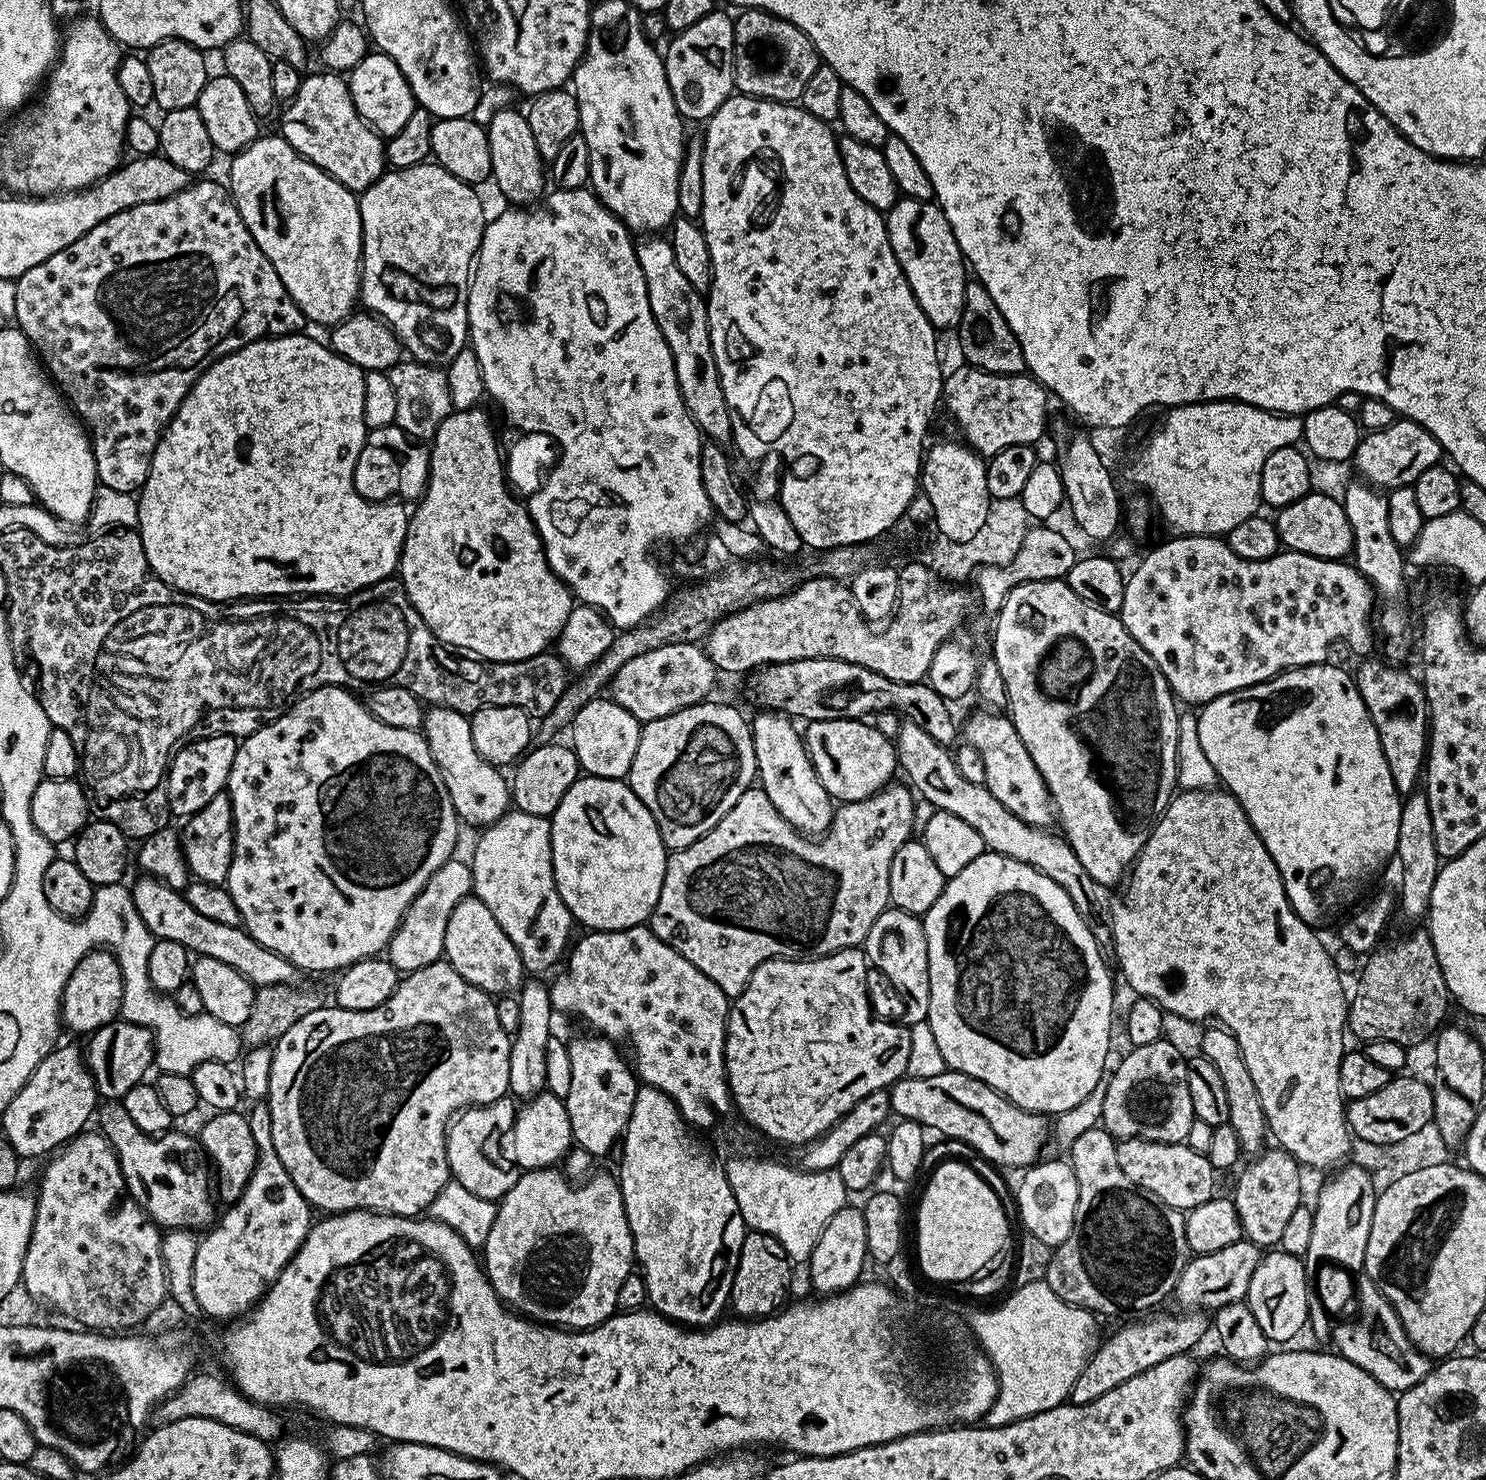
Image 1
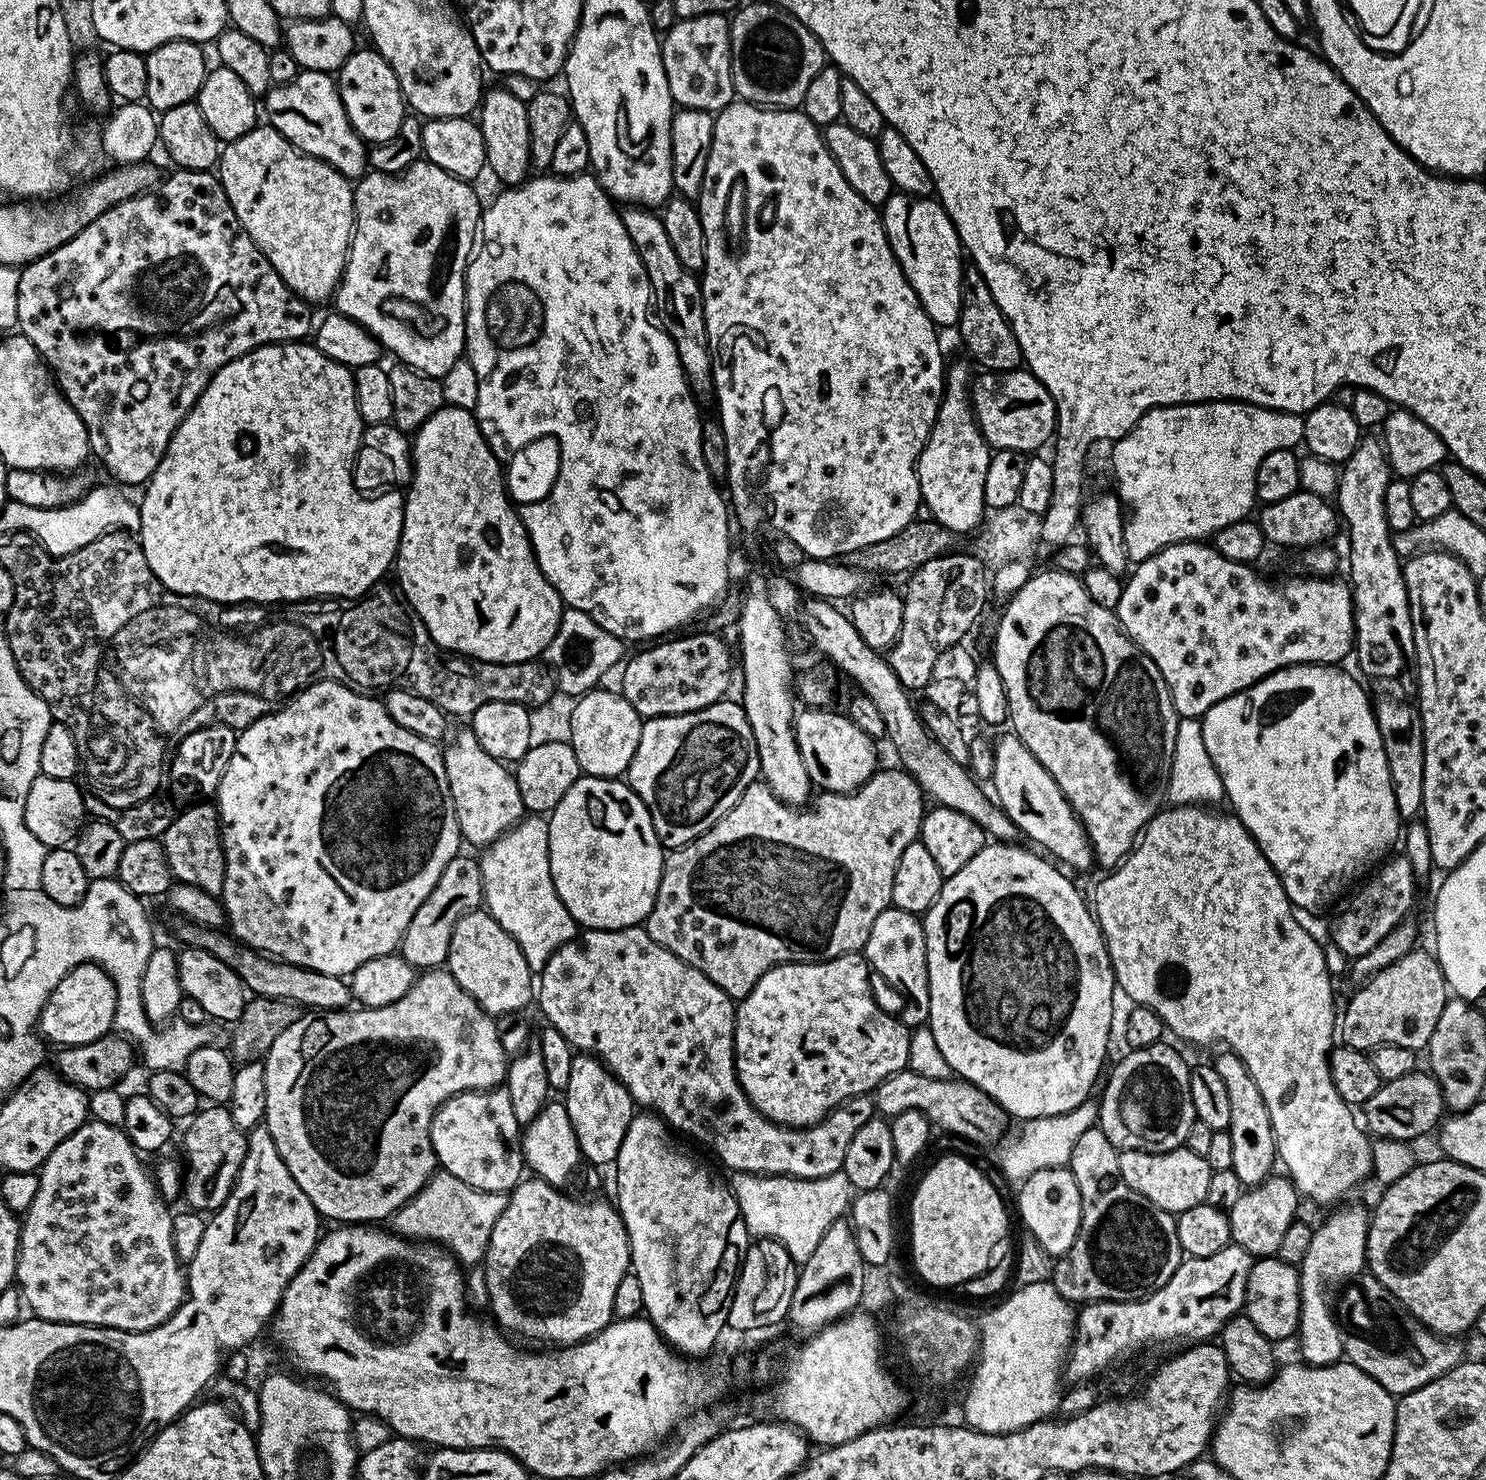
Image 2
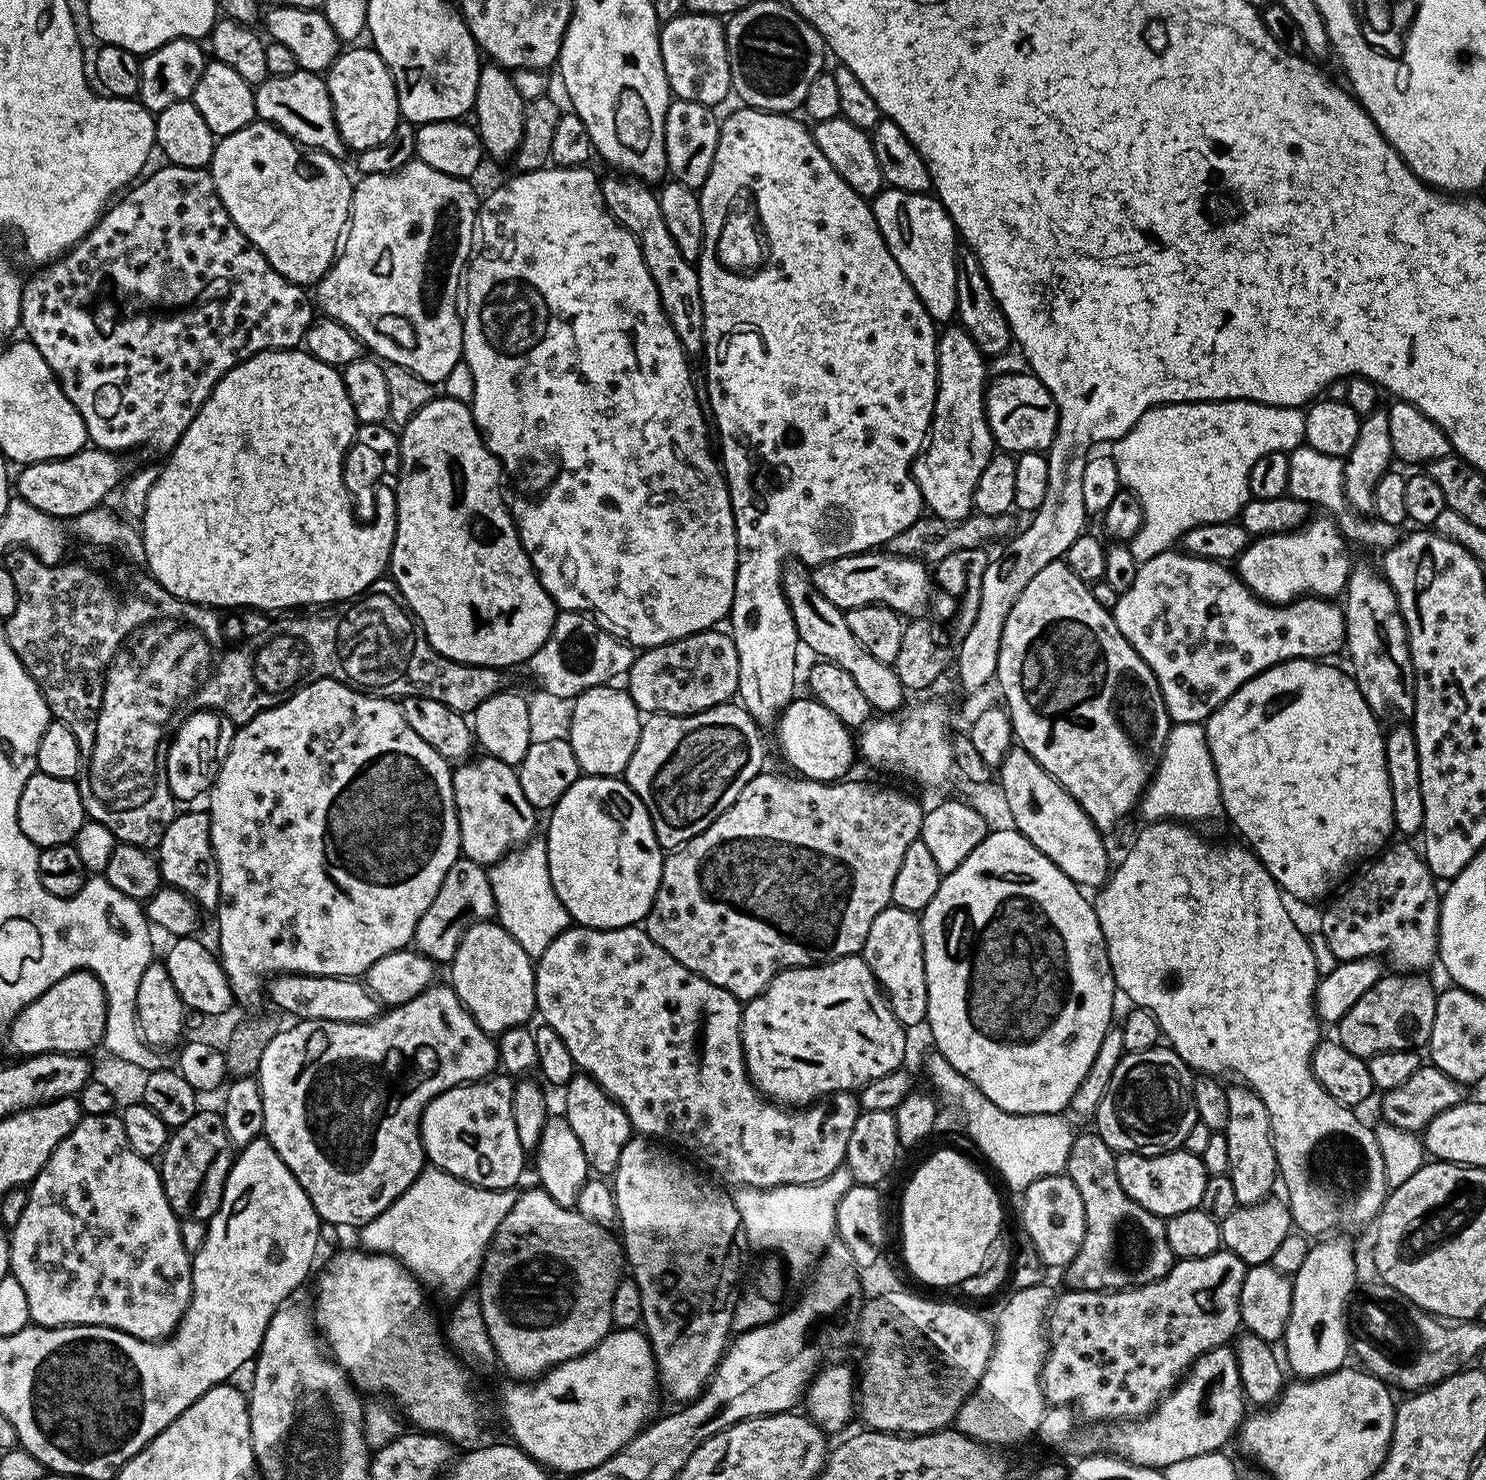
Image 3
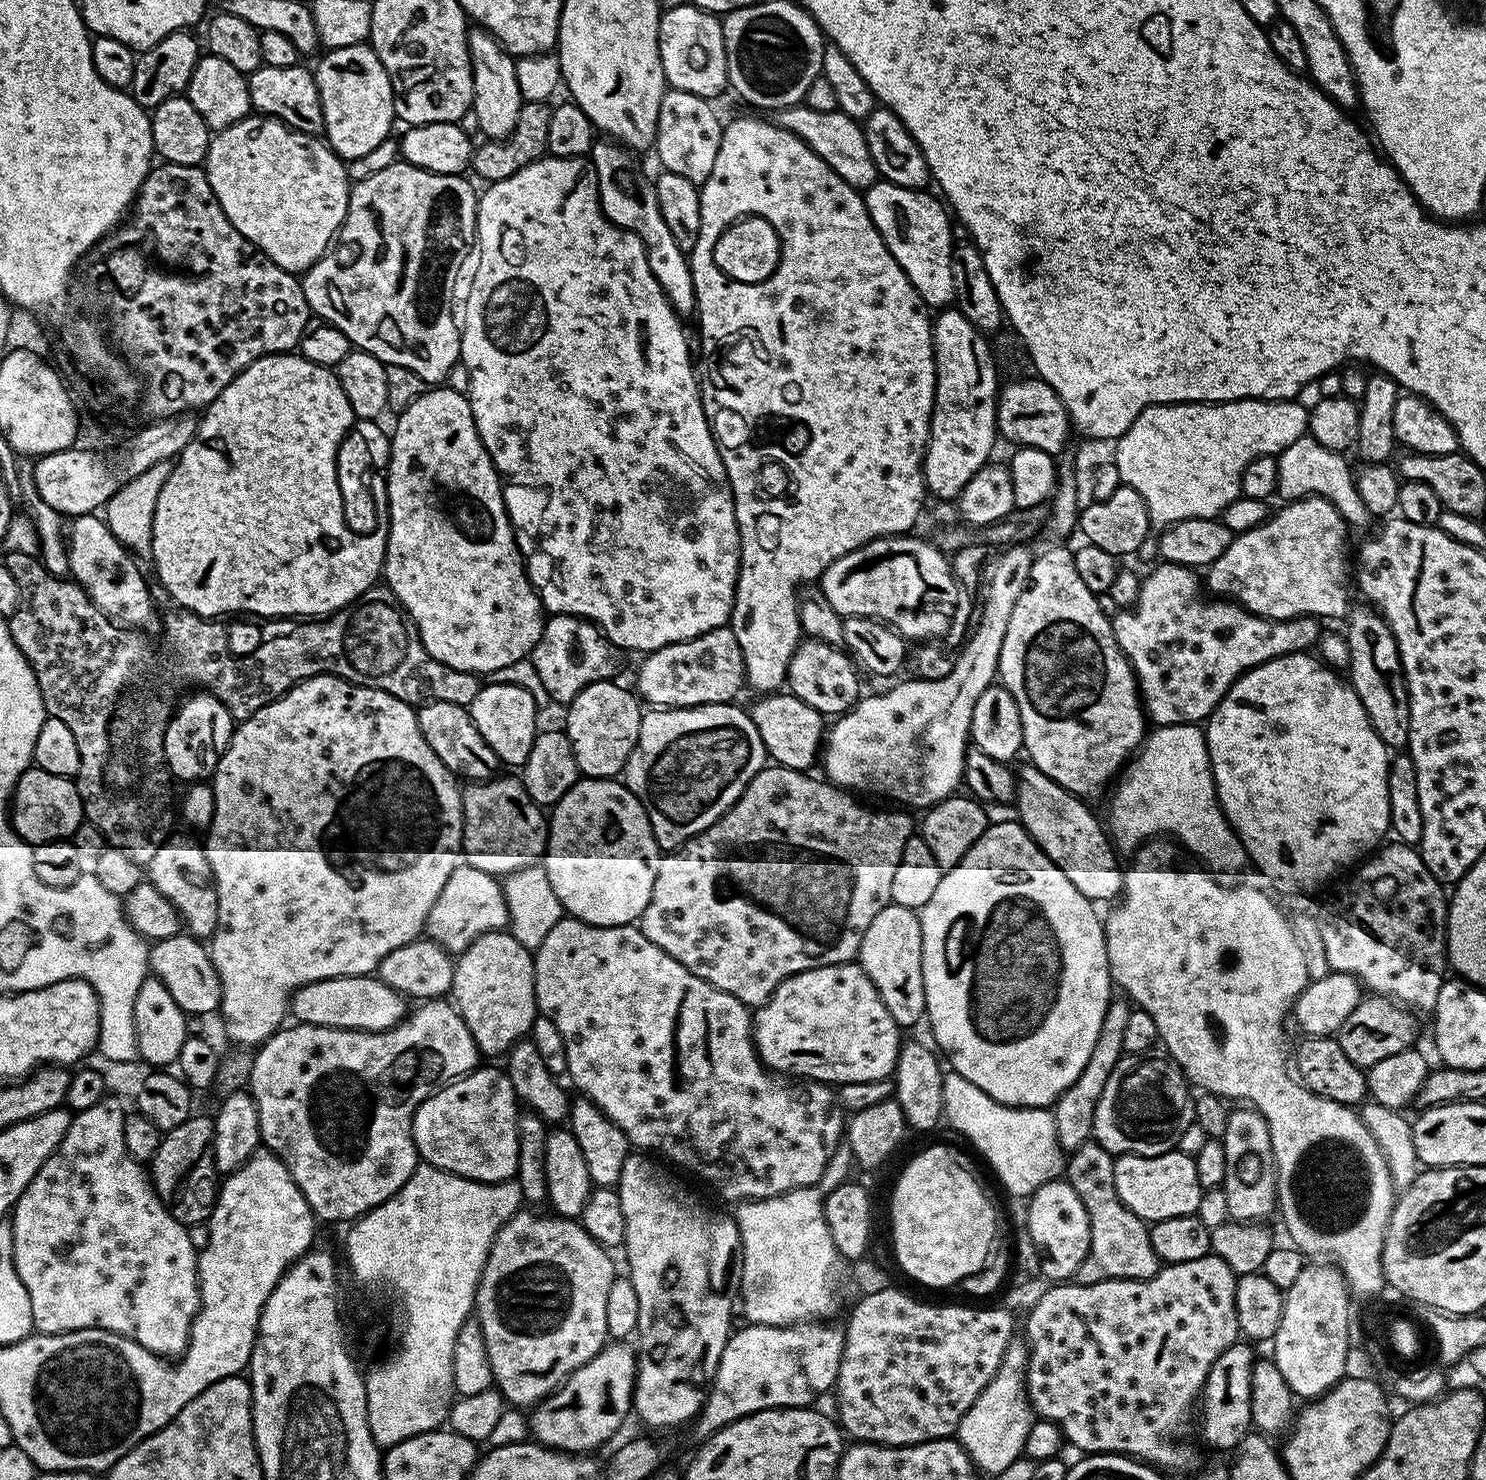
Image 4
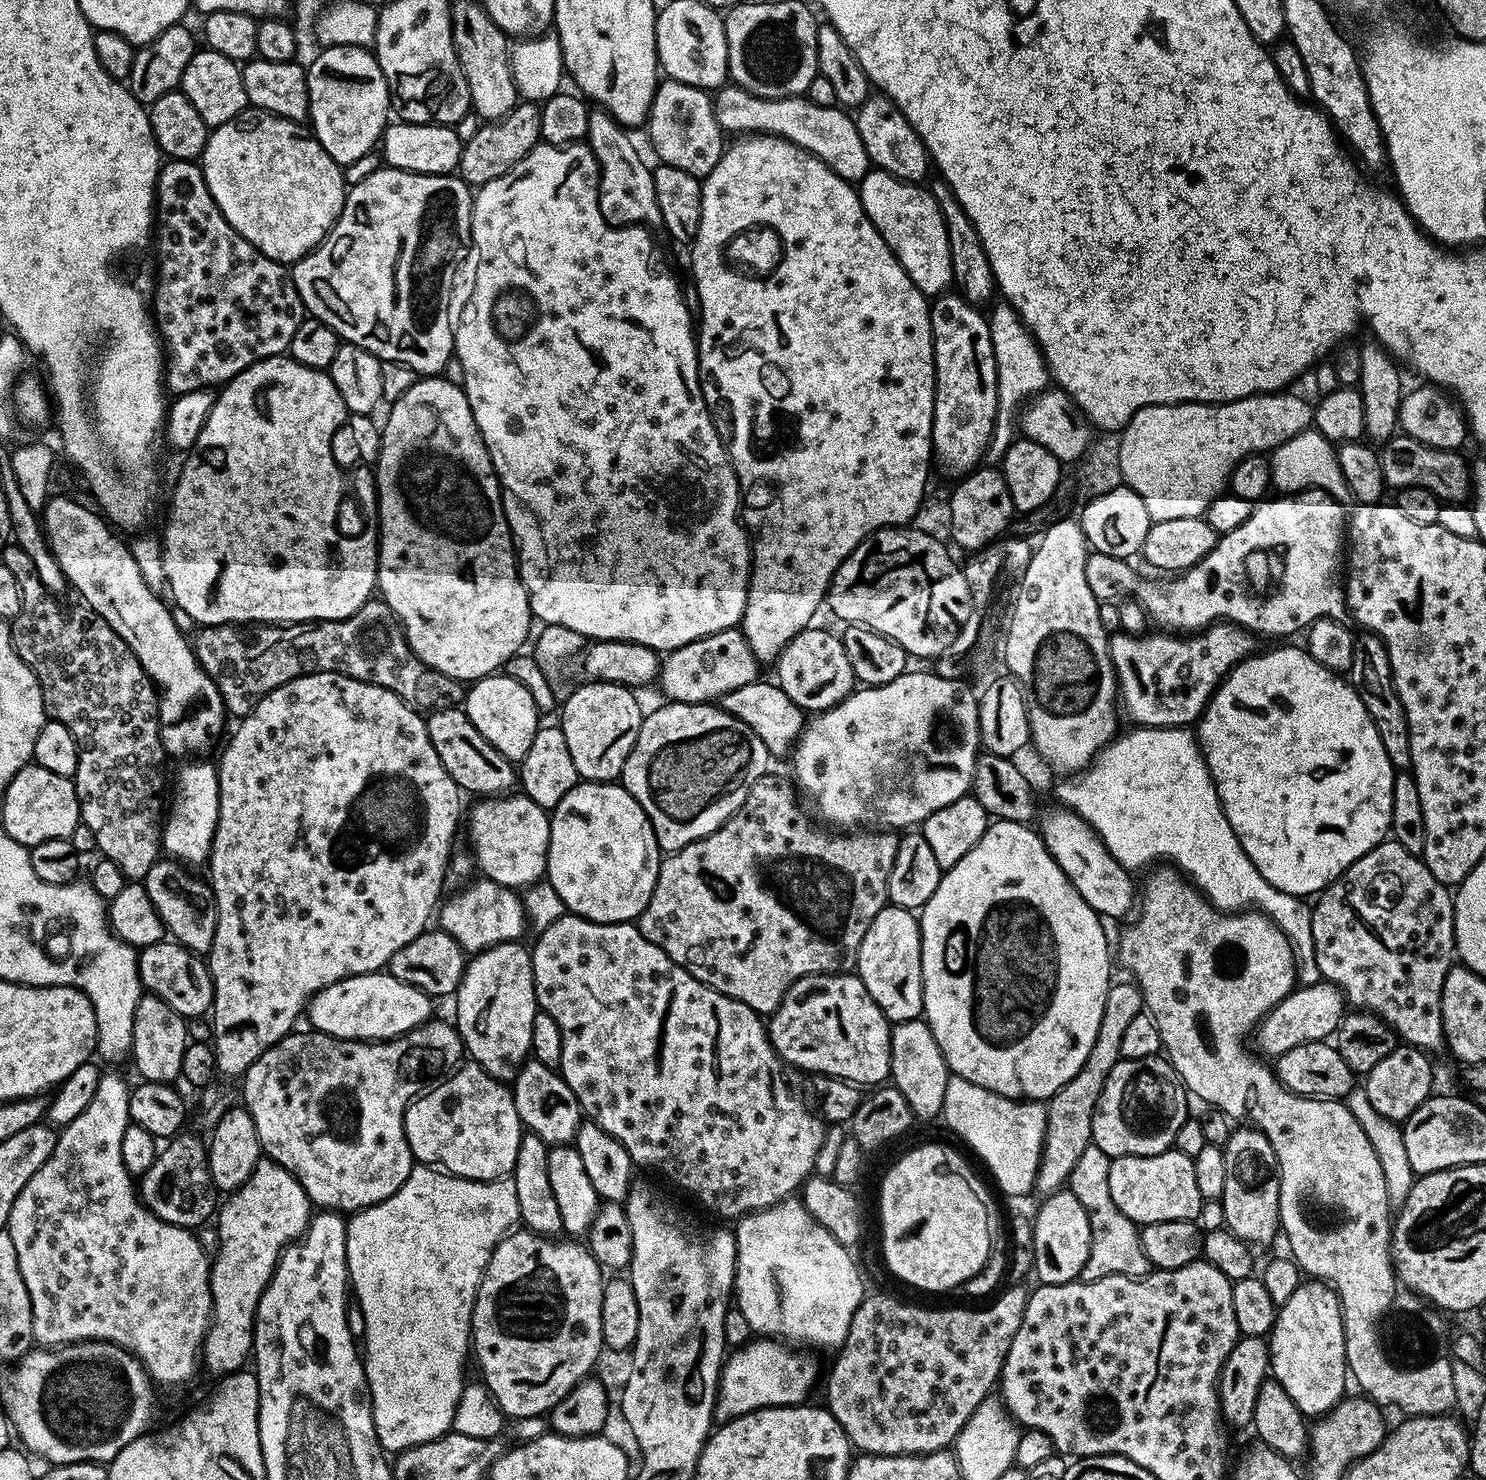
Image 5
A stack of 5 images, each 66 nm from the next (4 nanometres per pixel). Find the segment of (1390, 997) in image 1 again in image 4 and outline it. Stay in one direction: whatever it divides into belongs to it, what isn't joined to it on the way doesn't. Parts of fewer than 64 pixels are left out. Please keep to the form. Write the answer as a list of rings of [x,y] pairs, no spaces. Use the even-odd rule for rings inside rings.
[[[1369,995],[1367,998],[1361,999],[1360,1004],[1354,1006],[1354,1014],[1350,1014],[1350,1018],[1346,1018],[1346,1022],[1342,1022],[1338,1033],[1342,1051],[1346,1054],[1346,1058],[1350,1058],[1350,1062],[1354,1062],[1359,1068],[1365,1070],[1373,1068],[1378,1062],[1382,1062],[1382,1058],[1390,1058],[1390,1054],[1405,1052],[1407,1048],[1411,1048],[1417,1043],[1415,1040],[1420,1036],[1420,1024],[1416,1021],[1416,1016],[1415,1011],[1401,1006],[1387,996]]]

